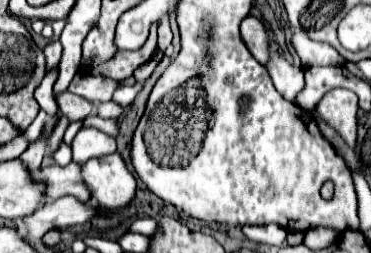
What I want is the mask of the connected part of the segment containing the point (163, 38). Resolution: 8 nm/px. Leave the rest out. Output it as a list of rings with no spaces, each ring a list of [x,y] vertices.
[[[163,18],[160,20],[160,25],[158,27],[158,43],[157,47],[165,51],[166,48],[171,44],[173,39],[173,33],[171,31],[170,22],[168,18]]]

